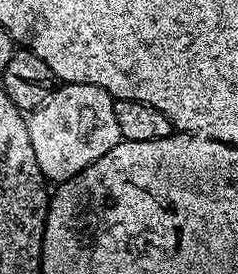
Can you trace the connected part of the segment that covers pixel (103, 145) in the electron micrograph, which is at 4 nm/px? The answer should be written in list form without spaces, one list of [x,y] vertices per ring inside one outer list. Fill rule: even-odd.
[[[66,83],[57,86],[56,90],[38,109],[34,109],[27,116],[30,145],[34,145],[34,158],[38,160],[38,169],[42,169],[45,180],[59,185],[67,179],[72,179],[82,173],[98,157],[106,157],[114,145],[122,140],[118,129],[118,117],[114,117],[114,100],[106,89],[89,83]]]

